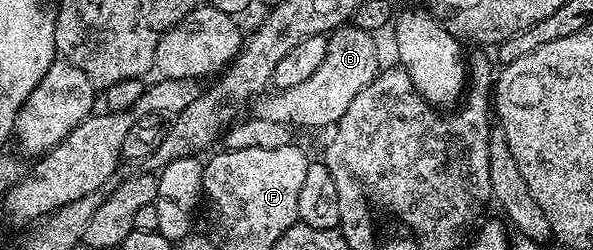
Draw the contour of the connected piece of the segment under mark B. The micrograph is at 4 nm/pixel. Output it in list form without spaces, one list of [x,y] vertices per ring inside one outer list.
[[[343,25],[338,30],[329,32],[326,40],[326,56],[320,61],[316,73],[312,73],[308,81],[287,91],[275,90],[274,95],[263,94],[253,104],[253,107],[255,106],[253,114],[268,121],[293,125],[295,128],[296,126],[333,128],[338,119],[344,115],[344,109],[348,109],[348,105],[352,103],[352,97],[356,97],[360,89],[364,89],[380,74],[378,47],[374,44],[374,39],[375,36],[371,32],[362,31],[353,25]]]

